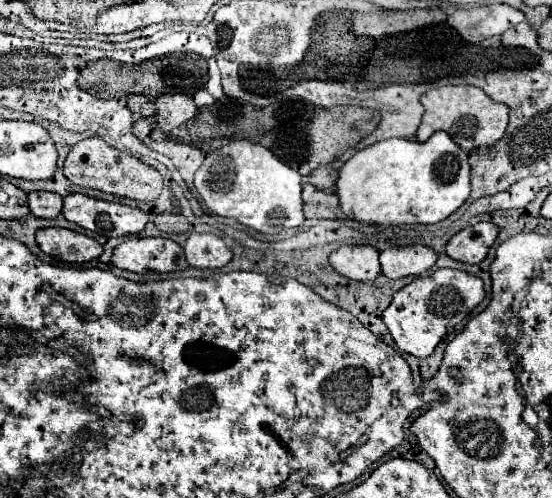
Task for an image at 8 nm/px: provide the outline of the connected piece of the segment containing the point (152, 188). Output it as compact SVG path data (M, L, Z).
M100 137L82 139L70 149L64 161L64 177L70 183L86 189L98 189L110 195L130 197L136 201L154 201L162 191L162 175L154 167L142 163L130 153L108 147Z

